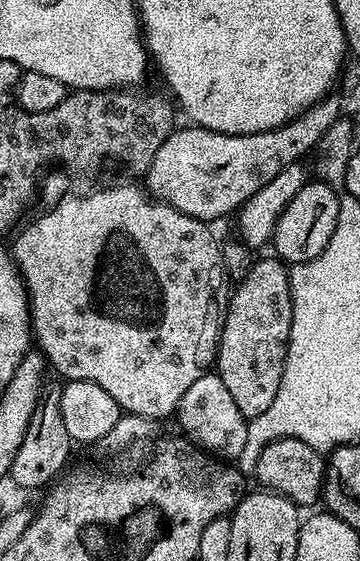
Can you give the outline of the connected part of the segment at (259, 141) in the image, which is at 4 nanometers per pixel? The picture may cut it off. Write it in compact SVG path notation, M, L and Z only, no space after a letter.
M329 94L323 100L318 101L313 108L305 110L296 120L291 120L288 124L265 132L222 134L195 126L177 127L166 138L166 142L162 142L162 146L158 146L158 154L154 154L154 162L150 162L146 173L147 191L155 199L195 220L213 222L212 220L220 220L223 216L230 215L229 217L231 217L246 201L254 198L254 194L258 194L258 190L262 190L262 186L270 186L270 182L274 182L274 178L278 178L278 174L282 174L282 170L286 170L286 166L301 163L305 159L303 156L311 148L313 151L319 145L326 130L330 130L330 126L334 126L334 122L341 119L341 116L341 97Z

